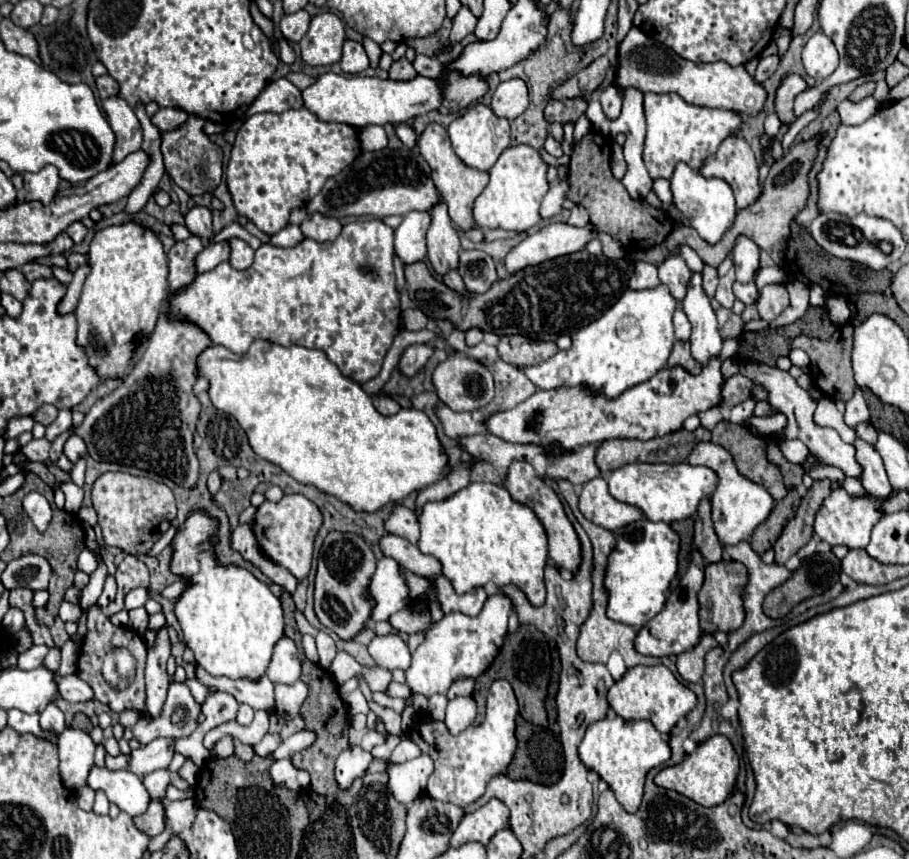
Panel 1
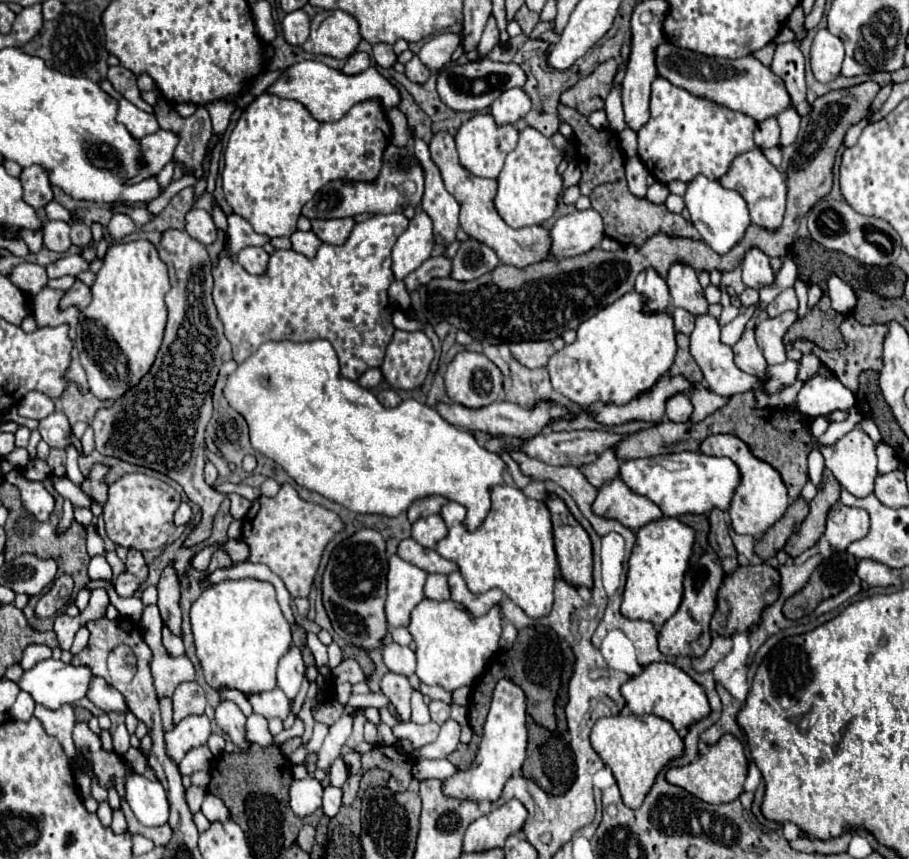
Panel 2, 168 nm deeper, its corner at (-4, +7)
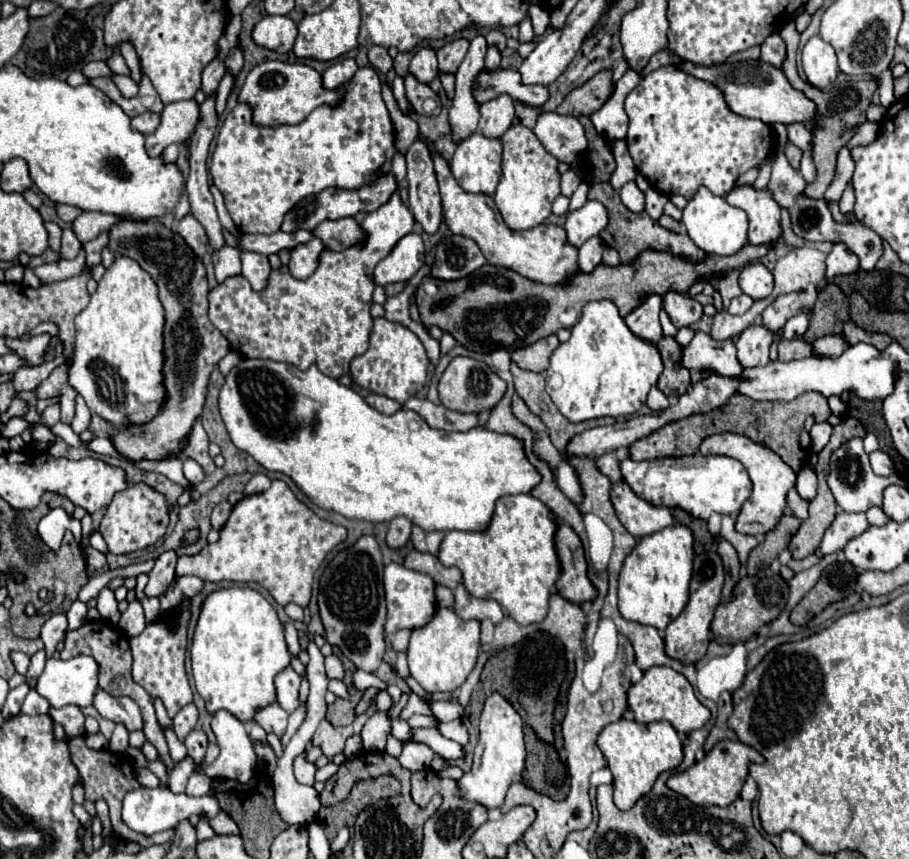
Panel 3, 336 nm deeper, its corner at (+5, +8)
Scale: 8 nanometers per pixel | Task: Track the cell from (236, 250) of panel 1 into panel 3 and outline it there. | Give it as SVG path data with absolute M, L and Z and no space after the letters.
M241 251L241 263L243 263L241 275L251 283L251 287L257 291L261 287L265 287L267 277L271 273L271 265L269 265L267 257L253 253L253 251Z

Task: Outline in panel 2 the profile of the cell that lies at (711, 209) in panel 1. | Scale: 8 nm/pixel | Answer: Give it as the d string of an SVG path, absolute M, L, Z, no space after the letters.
M702 174L696 176L688 184L688 192L686 192L684 200L686 200L686 208L690 212L692 224L702 234L704 242L718 254L730 252L730 248L734 248L742 240L746 228L750 226L750 214L748 214L748 208L746 208L746 202L742 200L742 196L734 190L722 188L718 182L708 180Z

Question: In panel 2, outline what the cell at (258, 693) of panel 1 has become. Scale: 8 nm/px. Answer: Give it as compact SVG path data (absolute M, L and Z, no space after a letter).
M274 688L270 692L252 694L250 704L252 704L256 714L260 714L260 716L264 716L268 720L270 718L286 720L286 716L290 714L290 700L286 698L286 694L280 688Z

